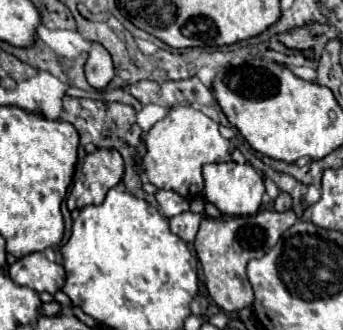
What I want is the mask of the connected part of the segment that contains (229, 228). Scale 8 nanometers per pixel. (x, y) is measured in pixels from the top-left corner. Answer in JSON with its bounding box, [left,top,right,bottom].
[194,210,296,312]

